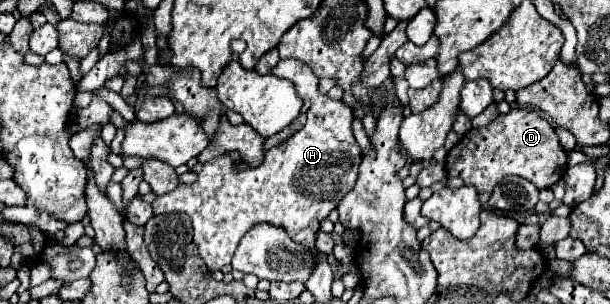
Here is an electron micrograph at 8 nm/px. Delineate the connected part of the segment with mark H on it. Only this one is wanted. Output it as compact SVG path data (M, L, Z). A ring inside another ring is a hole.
M280 60L274 74L288 78L296 94L310 102L306 126L280 146L270 148L260 168L236 172L230 156L216 156L204 164L198 182L182 184L174 192L158 196L152 204L154 214L186 212L192 218L194 243L208 270L220 270L230 264L242 236L262 222L282 226L292 240L314 250L320 220L354 188L362 150L352 134L352 110L344 102L318 94L316 76L298 60Z

